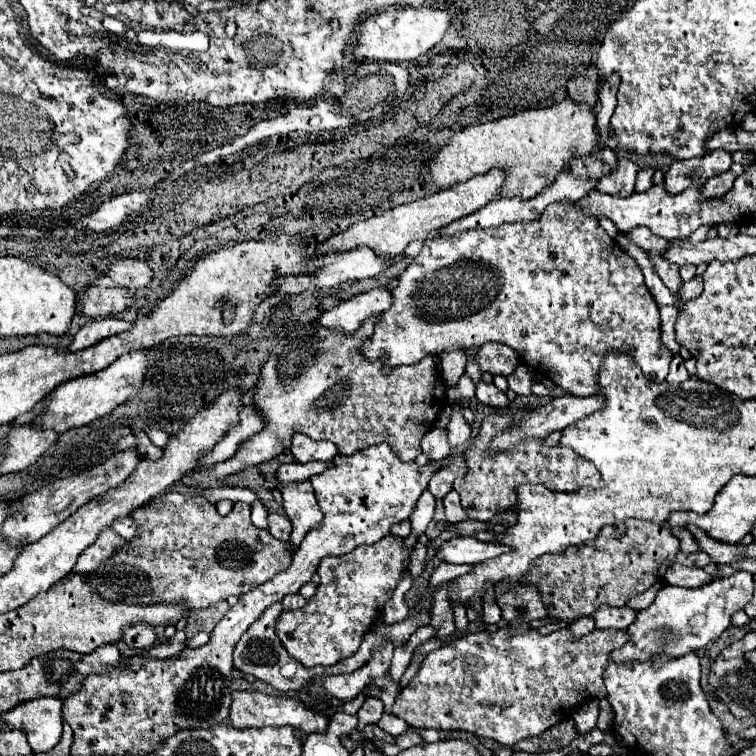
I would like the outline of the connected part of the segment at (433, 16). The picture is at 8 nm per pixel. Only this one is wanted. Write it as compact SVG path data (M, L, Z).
M386 9L382 13L370 15L366 21L360 23L358 27L358 47L354 49L354 55L362 55L366 59L378 59L378 61L414 61L420 55L428 53L436 43L442 41L446 35L452 13L446 9Z

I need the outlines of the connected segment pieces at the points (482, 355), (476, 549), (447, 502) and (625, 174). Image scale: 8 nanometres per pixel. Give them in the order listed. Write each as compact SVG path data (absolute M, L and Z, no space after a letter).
M498 343L482 345L476 353L476 363L482 373L490 373L492 377L496 377L496 375L508 377L520 365L518 355L514 355L514 351L510 351L510 347L502 347Z
M454 537L436 549L436 557L446 563L474 565L474 563L492 559L494 555L502 555L502 551L506 551L506 547L502 547L502 545L482 543L474 537Z
M450 491L450 495L446 495L444 499L445 517L450 523L462 523L468 521L468 513L462 509L460 497L456 491Z
M618 159L618 169L610 173L610 177L604 177L598 181L598 191L610 193L614 197L630 197L634 193L638 167L628 159Z

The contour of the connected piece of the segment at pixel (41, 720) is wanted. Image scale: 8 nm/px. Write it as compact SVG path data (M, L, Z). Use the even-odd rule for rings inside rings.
M32 699L20 703L2 719L26 733L34 753L48 753L60 743L62 737L60 709L60 699Z

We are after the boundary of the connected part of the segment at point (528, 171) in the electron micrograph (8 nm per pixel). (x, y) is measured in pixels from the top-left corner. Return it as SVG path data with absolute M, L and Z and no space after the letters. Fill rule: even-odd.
M562 101L544 109L526 109L510 117L468 125L456 131L430 163L428 183L436 189L448 189L460 181L472 179L472 175L502 169L506 177L498 197L520 197L526 201L552 185L556 175L568 167L570 159L590 155L596 141L594 111L586 103Z

